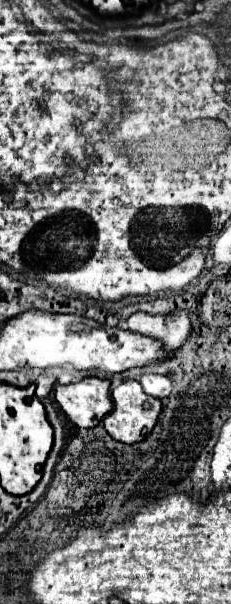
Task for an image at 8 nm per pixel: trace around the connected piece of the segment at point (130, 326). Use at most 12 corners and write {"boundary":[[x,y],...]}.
{"boundary":[[184,310],[162,316],[136,312],[126,330],[158,340],[170,352],[190,334]]}

